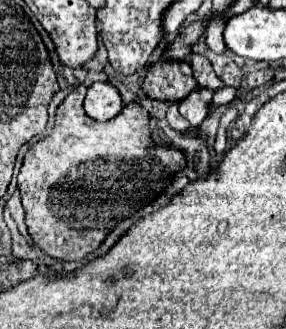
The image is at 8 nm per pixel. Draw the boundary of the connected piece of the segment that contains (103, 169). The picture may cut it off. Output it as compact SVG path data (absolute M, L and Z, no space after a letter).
M78 85L58 107L56 125L48 137L34 143L18 173L18 189L26 209L26 227L34 243L50 257L60 261L80 261L96 251L106 235L124 219L150 205L172 179L186 169L186 153L178 147L156 145L150 127L150 113L138 105L126 105L112 121L100 123L84 113L87 87Z

